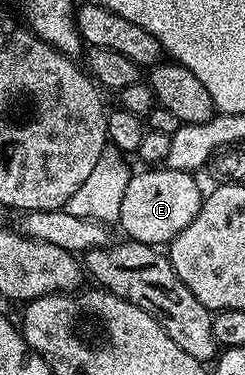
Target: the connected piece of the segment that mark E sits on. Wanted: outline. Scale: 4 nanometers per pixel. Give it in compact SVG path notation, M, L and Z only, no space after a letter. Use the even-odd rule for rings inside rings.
M139 169L132 174L129 185L125 185L125 198L121 200L121 213L117 220L118 226L123 226L123 231L128 240L137 243L150 243L152 245L167 245L172 239L185 229L197 217L199 206L203 204L205 195L199 192L199 183L196 176L190 171L172 171L170 169Z

